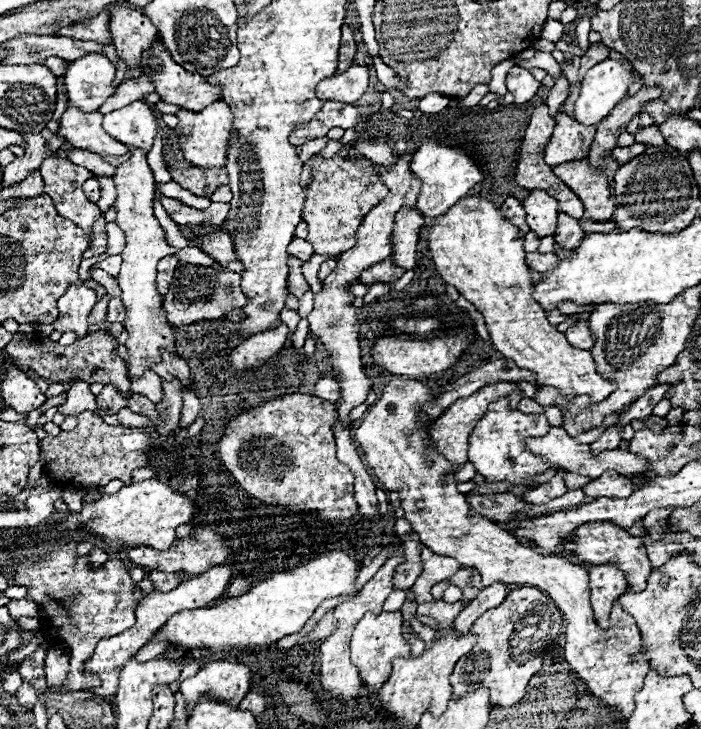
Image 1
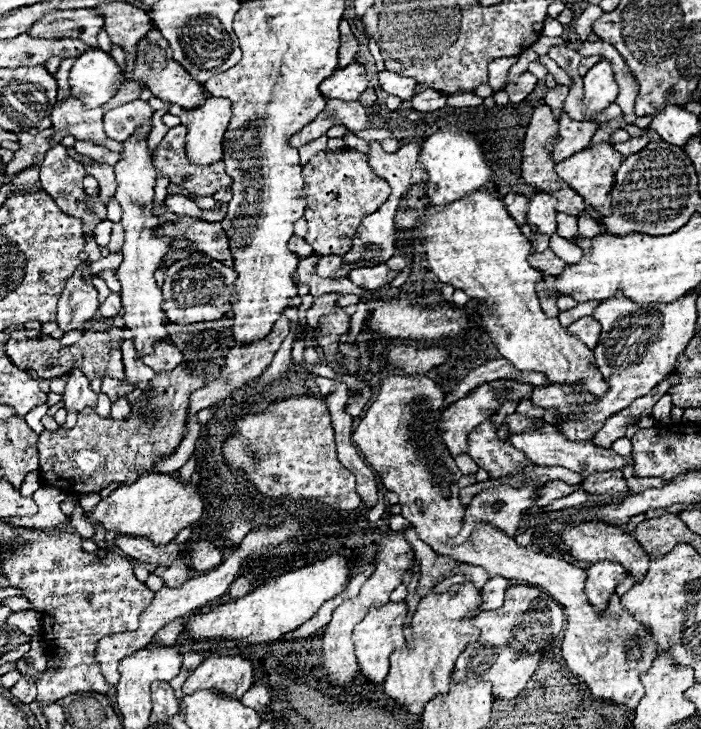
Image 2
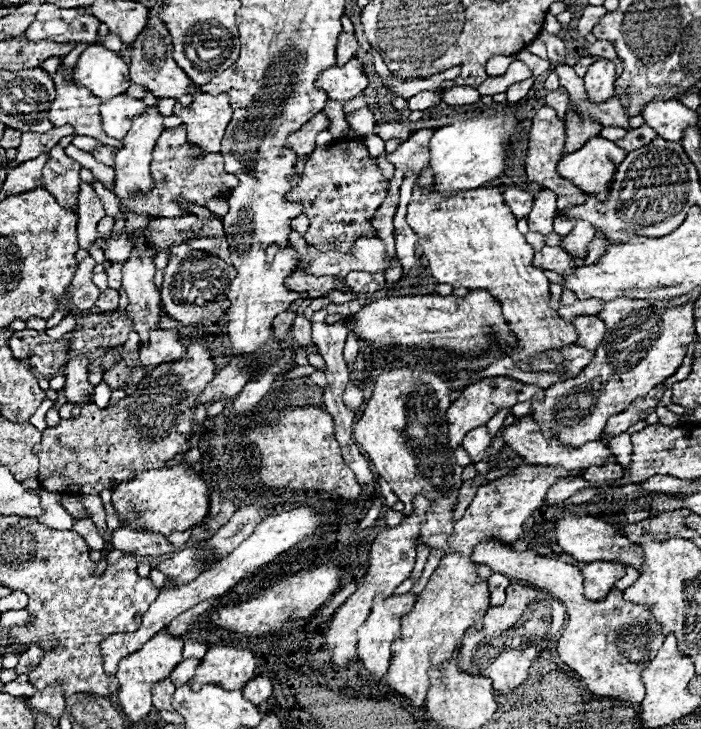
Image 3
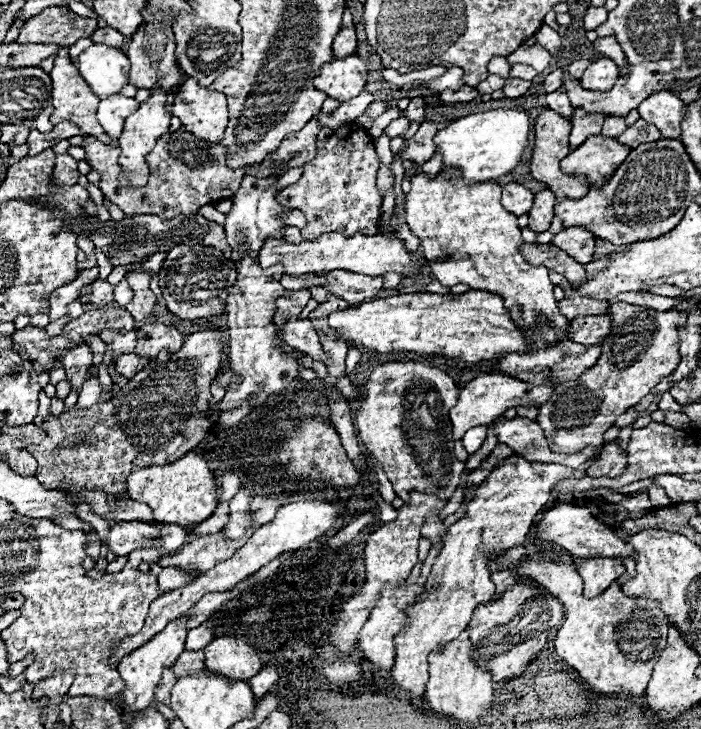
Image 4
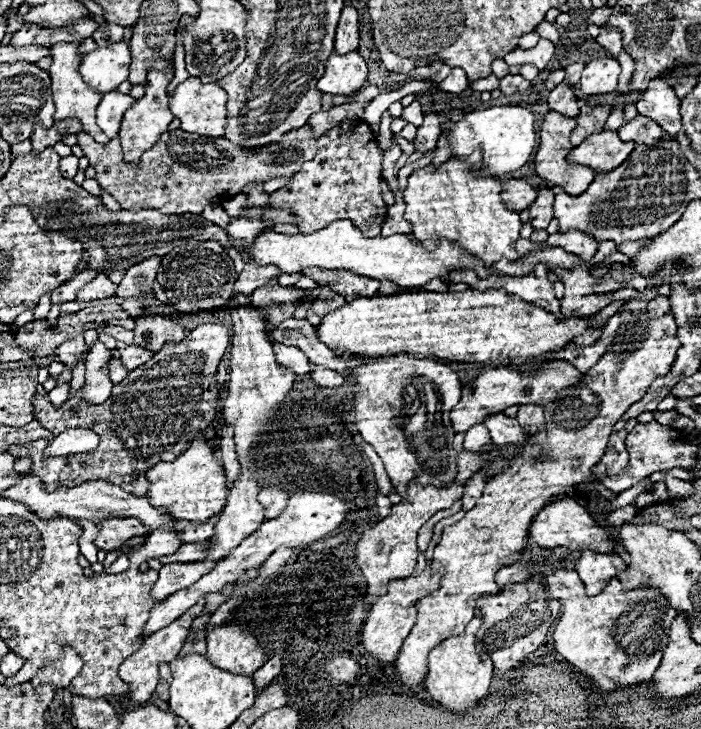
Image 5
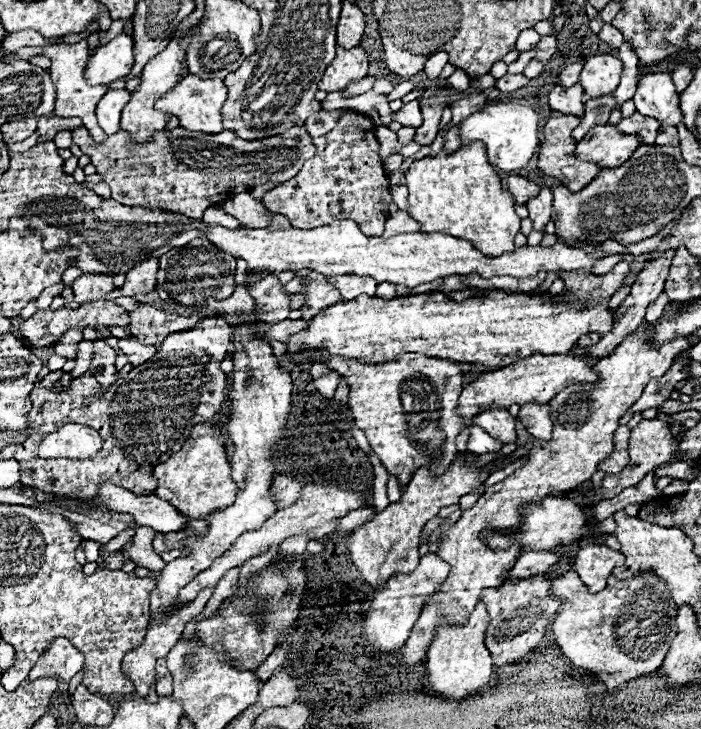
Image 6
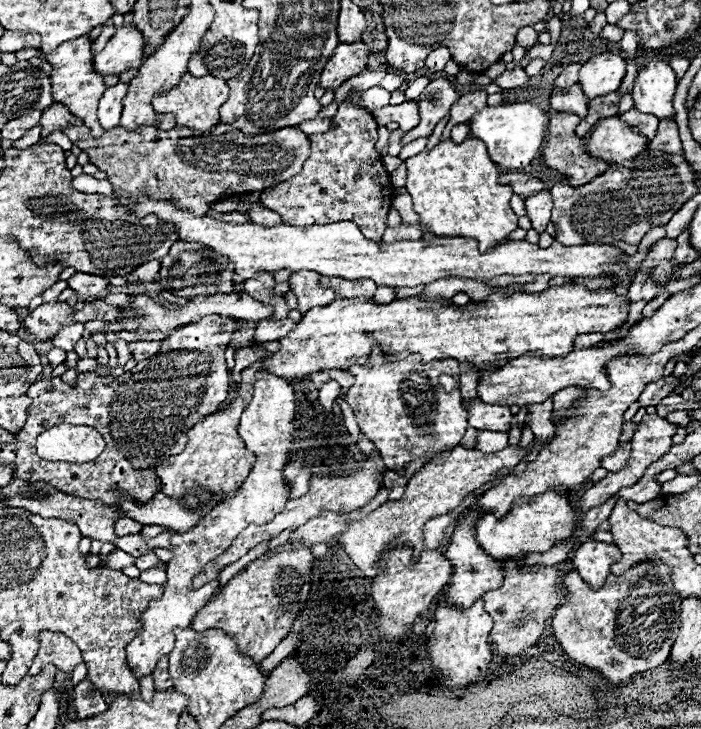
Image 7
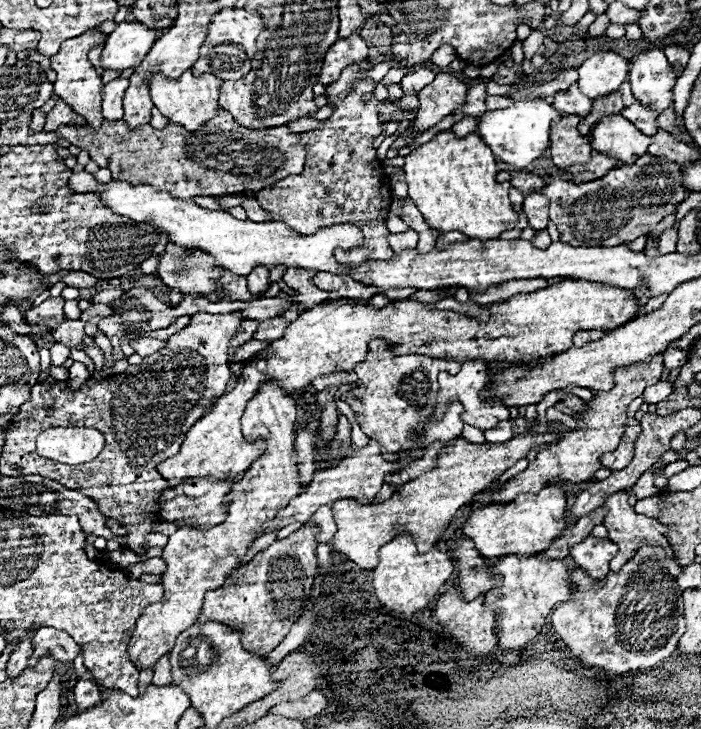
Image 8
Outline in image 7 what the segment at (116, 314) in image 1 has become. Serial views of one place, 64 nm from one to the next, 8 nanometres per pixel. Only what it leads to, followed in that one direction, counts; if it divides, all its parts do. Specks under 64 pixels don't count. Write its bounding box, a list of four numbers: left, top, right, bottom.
[68,272,108,296]

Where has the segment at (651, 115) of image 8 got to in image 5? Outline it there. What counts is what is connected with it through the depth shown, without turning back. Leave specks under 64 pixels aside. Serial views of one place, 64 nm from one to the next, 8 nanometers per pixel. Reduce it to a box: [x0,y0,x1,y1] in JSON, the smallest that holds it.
[618,114,662,144]

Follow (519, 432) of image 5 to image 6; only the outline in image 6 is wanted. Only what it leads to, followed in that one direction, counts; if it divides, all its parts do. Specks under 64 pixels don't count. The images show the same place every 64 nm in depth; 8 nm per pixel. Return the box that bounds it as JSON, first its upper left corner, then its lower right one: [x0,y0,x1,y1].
[472,408,516,444]

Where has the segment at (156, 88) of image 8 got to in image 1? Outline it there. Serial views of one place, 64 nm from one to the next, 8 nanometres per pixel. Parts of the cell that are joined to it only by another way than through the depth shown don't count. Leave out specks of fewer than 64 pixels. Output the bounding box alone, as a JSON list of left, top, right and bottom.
[176,100,234,168]

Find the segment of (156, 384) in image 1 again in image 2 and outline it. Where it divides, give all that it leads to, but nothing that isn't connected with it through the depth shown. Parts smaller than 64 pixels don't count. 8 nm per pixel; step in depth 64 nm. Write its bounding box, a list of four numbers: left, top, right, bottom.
[122,340,154,388]

